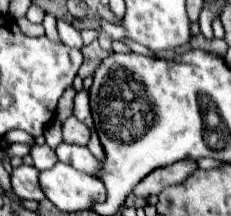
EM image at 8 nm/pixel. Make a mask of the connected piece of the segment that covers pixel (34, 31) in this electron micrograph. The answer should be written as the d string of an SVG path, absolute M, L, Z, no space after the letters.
M20 17L20 19L18 19L18 25L20 25L20 29L22 29L26 35L30 35L30 37L40 37L40 35L44 35L44 27L30 23L26 17Z

